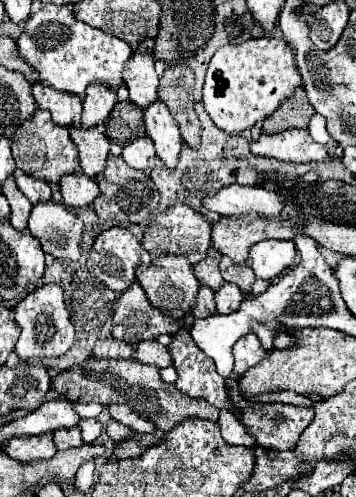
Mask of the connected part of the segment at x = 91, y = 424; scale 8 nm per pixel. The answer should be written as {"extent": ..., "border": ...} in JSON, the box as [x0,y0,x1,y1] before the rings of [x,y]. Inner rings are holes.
{"extent":[79,418,103,444],"border":[[[95,418],[80,419],[79,427],[82,432],[83,441],[87,444],[94,442],[100,436],[103,430],[102,424]],[[98,424],[100,424],[100,431],[99,426],[97,426]]]}

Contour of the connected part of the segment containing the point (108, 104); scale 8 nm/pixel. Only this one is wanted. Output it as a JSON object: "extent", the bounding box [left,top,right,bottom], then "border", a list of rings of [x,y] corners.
{"extent":[82,86,116,128],"border":[[[90,86],[86,90],[86,96],[82,100],[84,112],[82,112],[82,128],[94,128],[98,124],[104,124],[110,118],[110,112],[116,104],[116,92],[106,90],[104,86]]]}

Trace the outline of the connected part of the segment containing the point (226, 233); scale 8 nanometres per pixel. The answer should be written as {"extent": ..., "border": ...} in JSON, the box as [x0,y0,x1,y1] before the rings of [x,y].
{"extent":[212,214,296,264],"border":[[[244,214],[242,218],[226,218],[212,226],[212,246],[228,256],[234,264],[244,264],[250,256],[250,248],[256,242],[270,238],[292,238],[296,228],[286,218],[258,218],[258,214]]]}

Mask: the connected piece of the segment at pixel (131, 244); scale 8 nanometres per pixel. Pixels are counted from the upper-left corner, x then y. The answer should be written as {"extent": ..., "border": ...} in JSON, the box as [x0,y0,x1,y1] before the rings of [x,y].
{"extent":[86,226,150,294],"border":[[[116,226],[116,228],[110,228],[110,230],[102,232],[96,238],[96,242],[94,242],[94,246],[92,246],[90,254],[88,254],[88,262],[86,264],[88,264],[90,274],[96,280],[104,282],[110,290],[122,294],[122,292],[126,292],[132,286],[132,282],[136,282],[136,274],[134,272],[136,272],[138,264],[144,264],[144,262],[148,264],[150,258],[146,254],[146,250],[142,248],[140,240],[130,230]]]}

